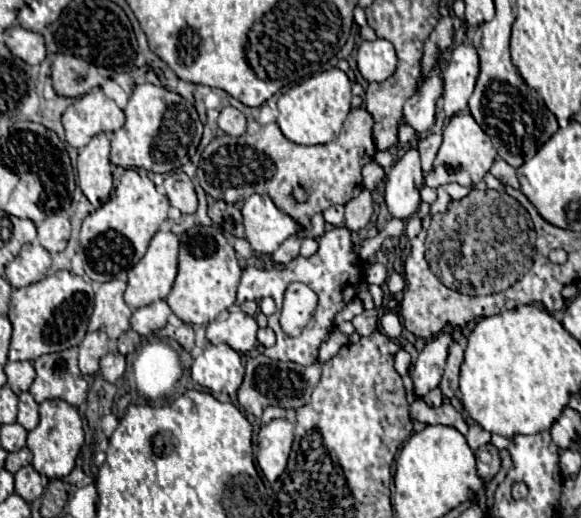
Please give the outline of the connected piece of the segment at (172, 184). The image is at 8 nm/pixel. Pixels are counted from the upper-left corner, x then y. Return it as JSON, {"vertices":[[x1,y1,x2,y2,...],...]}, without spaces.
{"vertices":[[185,172,169,174,165,178,165,190,171,206,179,208,183,214,193,214,197,210,197,194]]}

